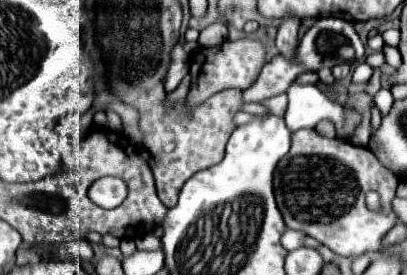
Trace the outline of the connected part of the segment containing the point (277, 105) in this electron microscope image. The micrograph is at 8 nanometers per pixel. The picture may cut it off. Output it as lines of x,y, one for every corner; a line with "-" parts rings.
280,94
280,96
274,96
274,98
268,98
268,100
262,100
262,104
270,110
270,114
278,114
282,116
286,112
286,94

